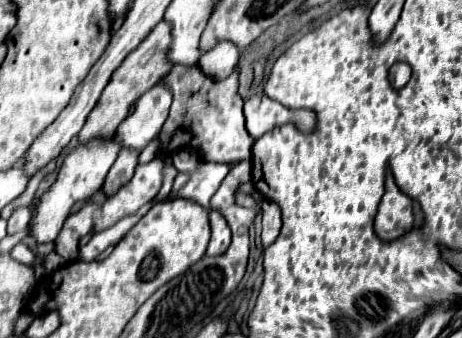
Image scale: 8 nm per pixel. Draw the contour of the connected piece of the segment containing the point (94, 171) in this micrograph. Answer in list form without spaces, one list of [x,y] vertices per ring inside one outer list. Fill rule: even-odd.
[[[95,139],[89,145],[79,145],[77,149],[73,149],[67,155],[67,159],[63,161],[55,183],[49,187],[49,191],[45,191],[41,195],[39,203],[33,207],[33,215],[31,215],[31,221],[27,225],[29,235],[37,243],[55,241],[63,223],[67,221],[73,205],[79,201],[89,201],[101,189],[105,175],[111,169],[111,165],[115,163],[117,155],[119,155],[119,147],[115,147],[115,143],[111,143],[111,139],[107,139],[107,141]]]

